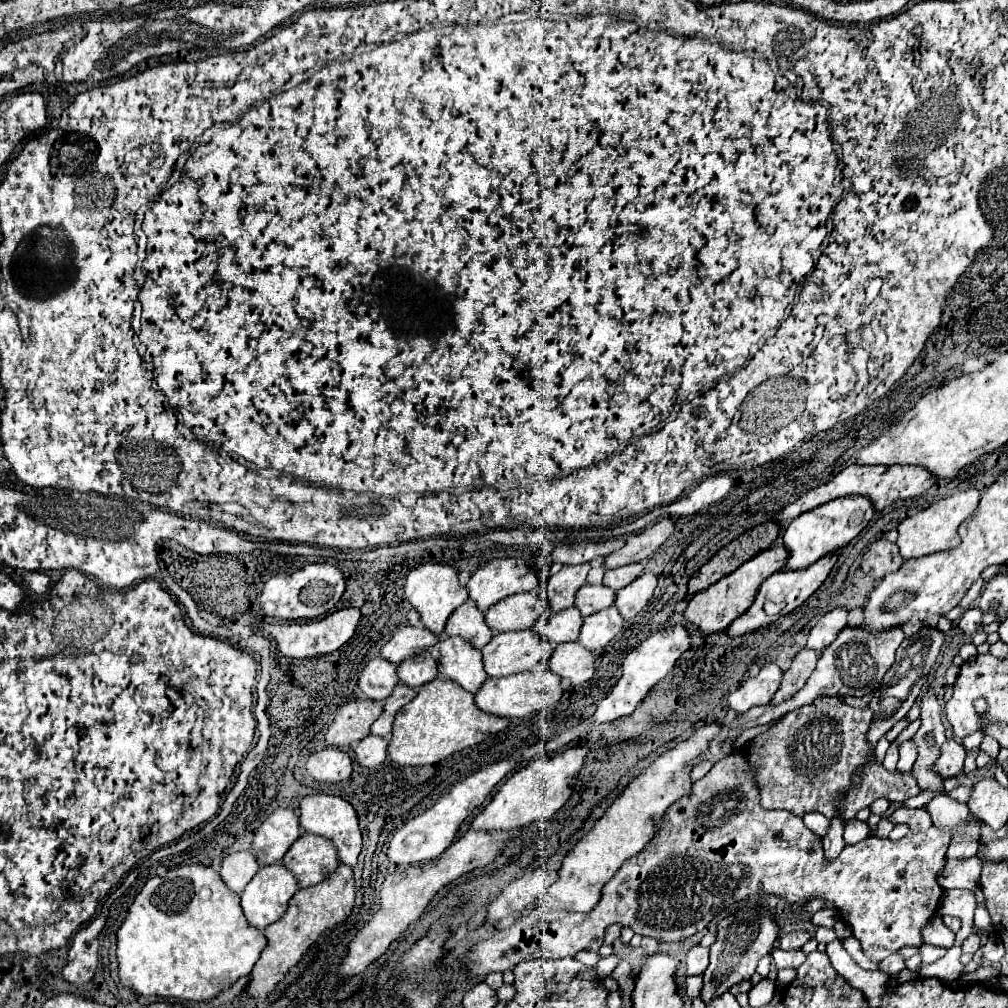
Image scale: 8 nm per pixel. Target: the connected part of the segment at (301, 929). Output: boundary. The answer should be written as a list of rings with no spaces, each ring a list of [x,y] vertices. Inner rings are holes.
[[[339,864],[335,874],[323,880],[321,884],[297,890],[297,894],[289,902],[287,912],[277,922],[265,928],[269,944],[261,952],[261,958],[257,960],[255,968],[249,974],[251,980],[245,988],[245,994],[251,998],[267,998],[275,990],[275,986],[285,980],[289,970],[301,962],[301,958],[309,952],[309,948],[317,942],[317,938],[325,930],[331,930],[333,926],[347,920],[353,906],[355,906],[355,880],[353,870],[345,864]]]

